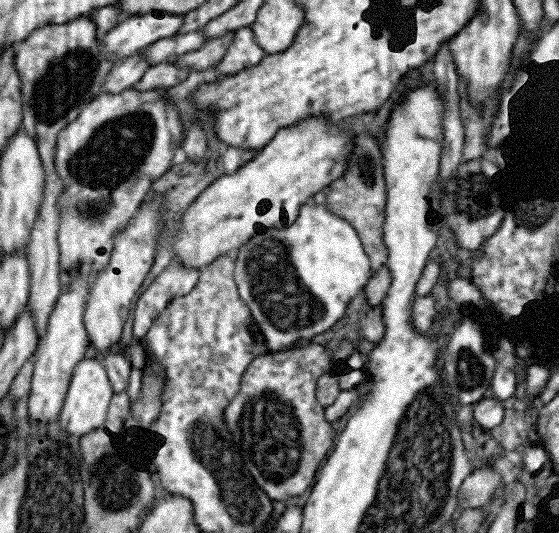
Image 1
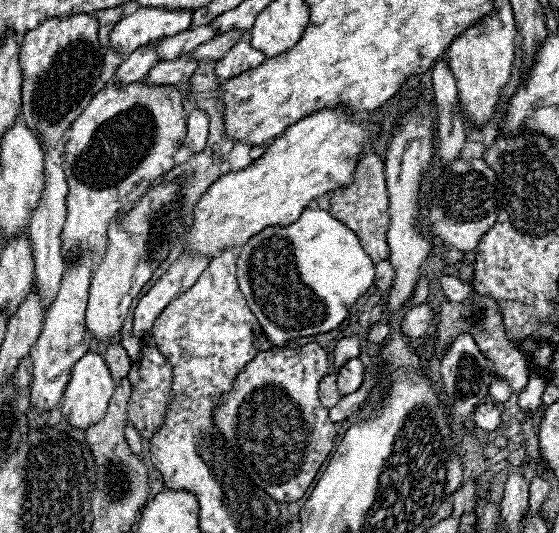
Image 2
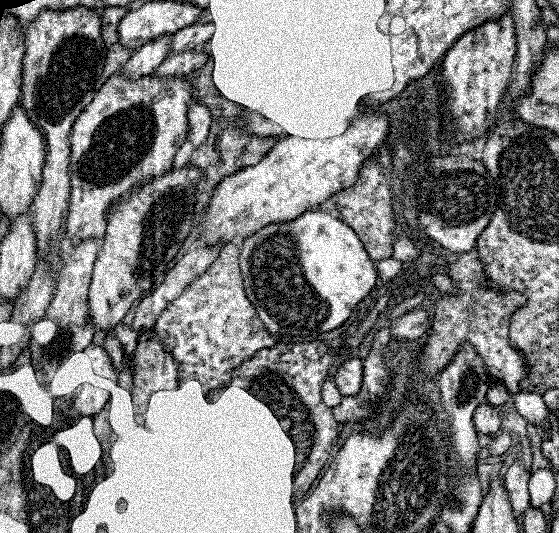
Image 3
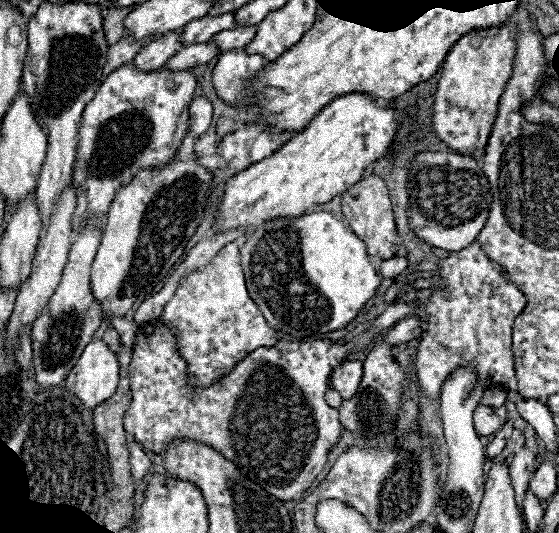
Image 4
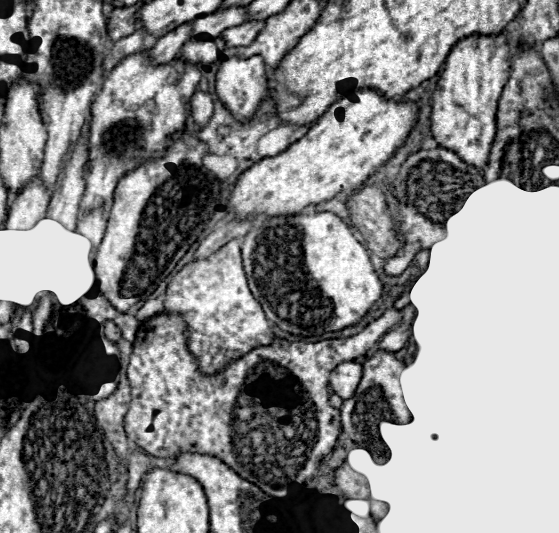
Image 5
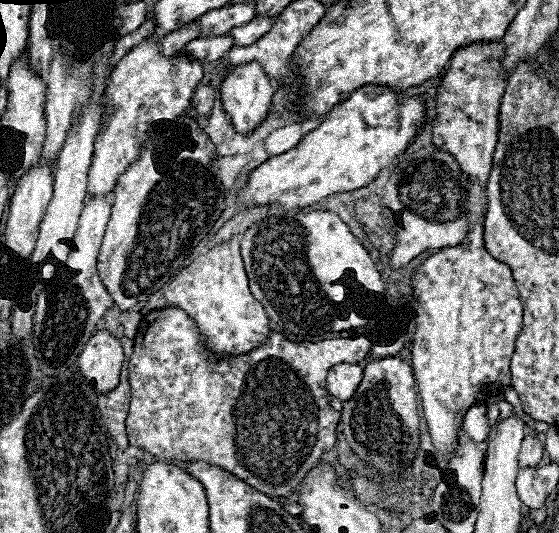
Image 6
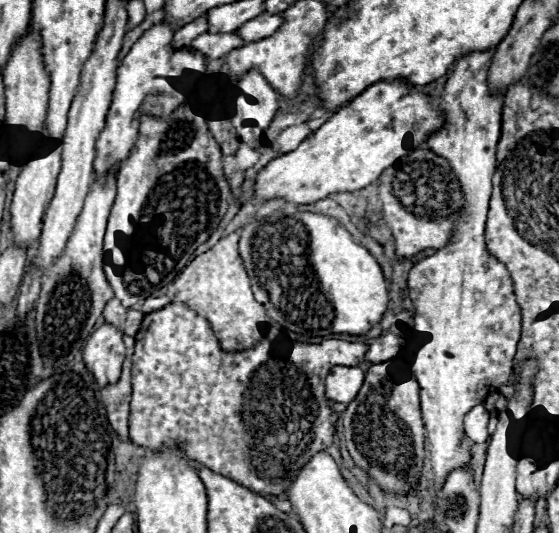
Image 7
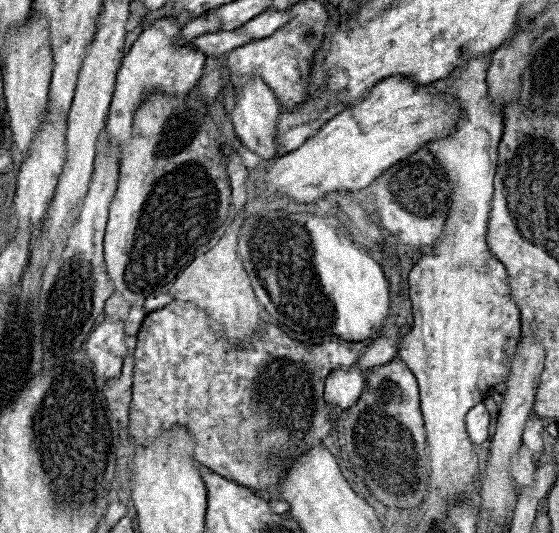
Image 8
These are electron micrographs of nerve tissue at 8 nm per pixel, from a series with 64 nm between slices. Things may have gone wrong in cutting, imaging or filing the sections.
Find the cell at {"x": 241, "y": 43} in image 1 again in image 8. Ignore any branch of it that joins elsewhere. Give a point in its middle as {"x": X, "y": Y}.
{"x": 255, "y": 117}

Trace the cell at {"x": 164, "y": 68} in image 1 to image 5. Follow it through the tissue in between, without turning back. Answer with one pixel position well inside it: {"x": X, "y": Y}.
{"x": 192, "y": 52}

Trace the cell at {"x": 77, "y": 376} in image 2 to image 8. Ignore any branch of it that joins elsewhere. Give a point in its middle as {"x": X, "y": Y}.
{"x": 107, "y": 347}

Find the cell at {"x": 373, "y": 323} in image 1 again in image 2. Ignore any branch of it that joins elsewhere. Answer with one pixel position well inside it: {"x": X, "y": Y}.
{"x": 378, "y": 334}

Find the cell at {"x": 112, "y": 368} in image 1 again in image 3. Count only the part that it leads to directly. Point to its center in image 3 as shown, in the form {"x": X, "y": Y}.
{"x": 116, "y": 352}

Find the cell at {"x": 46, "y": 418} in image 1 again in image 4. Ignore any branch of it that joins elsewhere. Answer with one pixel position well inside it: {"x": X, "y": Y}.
{"x": 71, "y": 318}

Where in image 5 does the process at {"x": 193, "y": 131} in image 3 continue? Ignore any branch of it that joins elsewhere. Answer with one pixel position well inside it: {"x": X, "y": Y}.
{"x": 202, "y": 107}

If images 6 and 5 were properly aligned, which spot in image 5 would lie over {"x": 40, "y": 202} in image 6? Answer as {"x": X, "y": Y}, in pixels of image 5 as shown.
{"x": 40, "y": 202}

